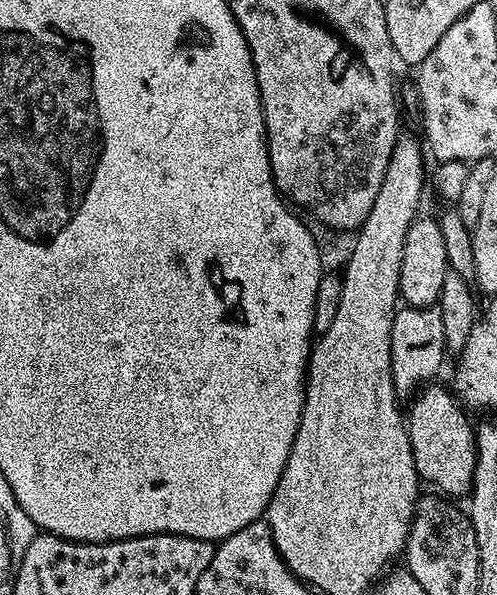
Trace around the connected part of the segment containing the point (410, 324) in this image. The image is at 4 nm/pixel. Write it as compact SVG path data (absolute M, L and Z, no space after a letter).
M403 306L396 311L391 335L391 373L393 386L400 397L410 397L424 382L434 381L438 377L435 375L438 374L439 367L443 364L443 356L445 357L446 352L447 343L438 307Z

